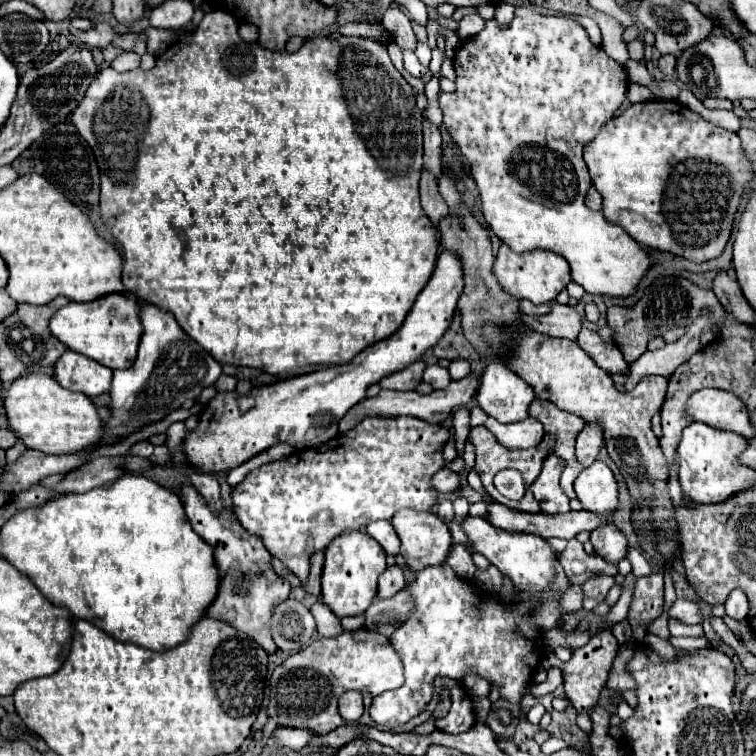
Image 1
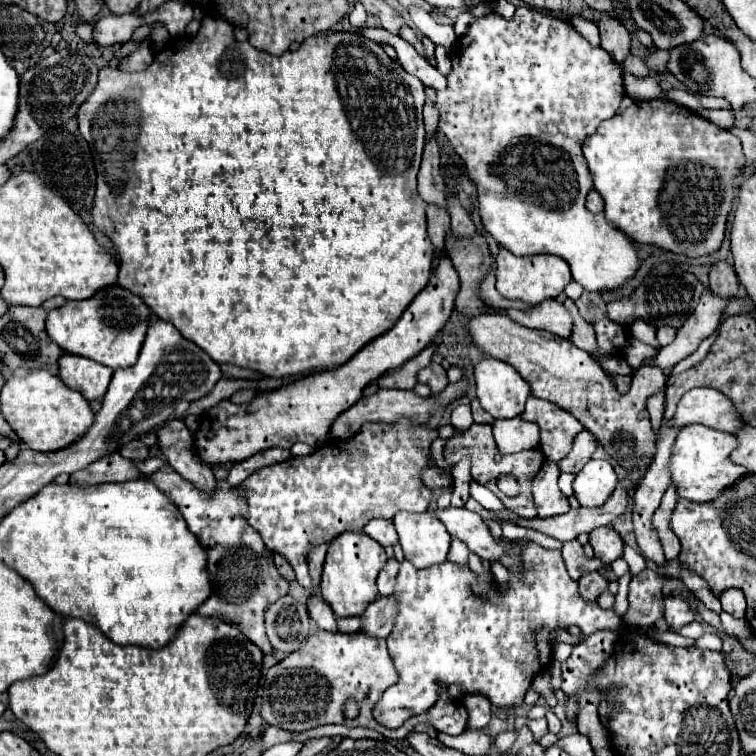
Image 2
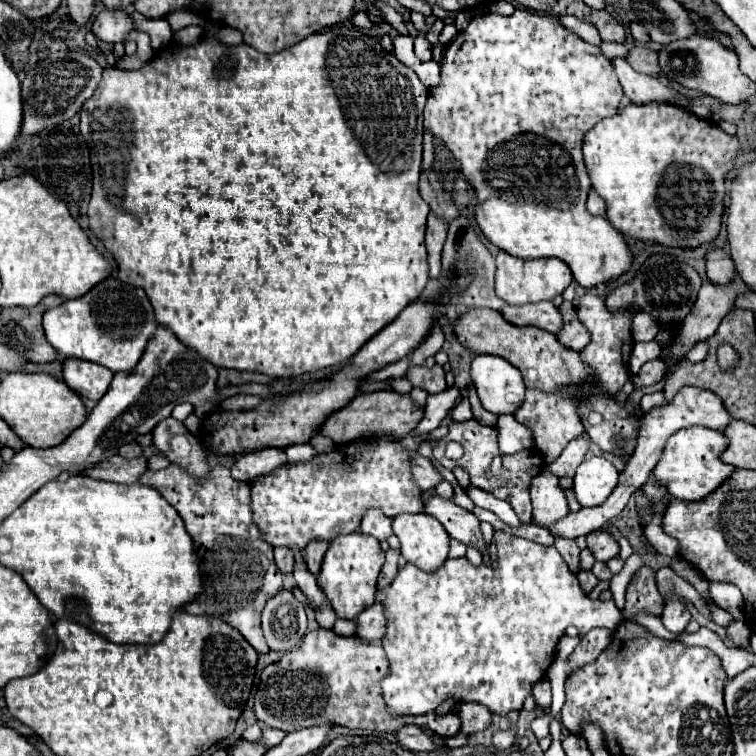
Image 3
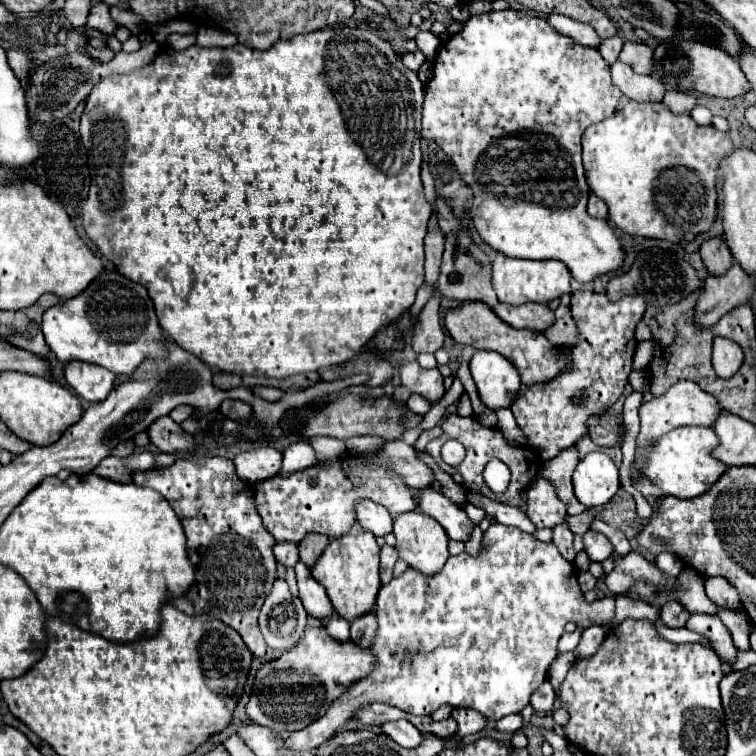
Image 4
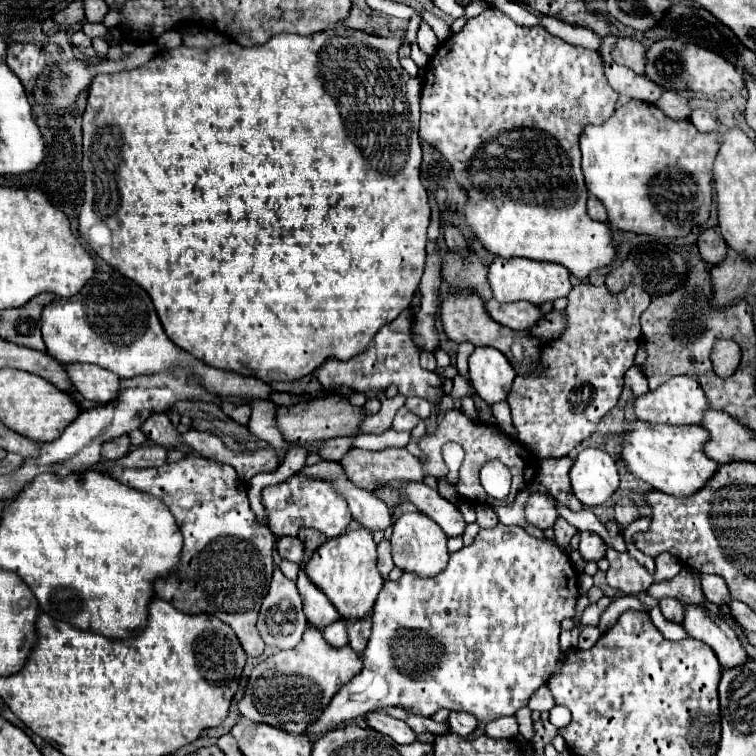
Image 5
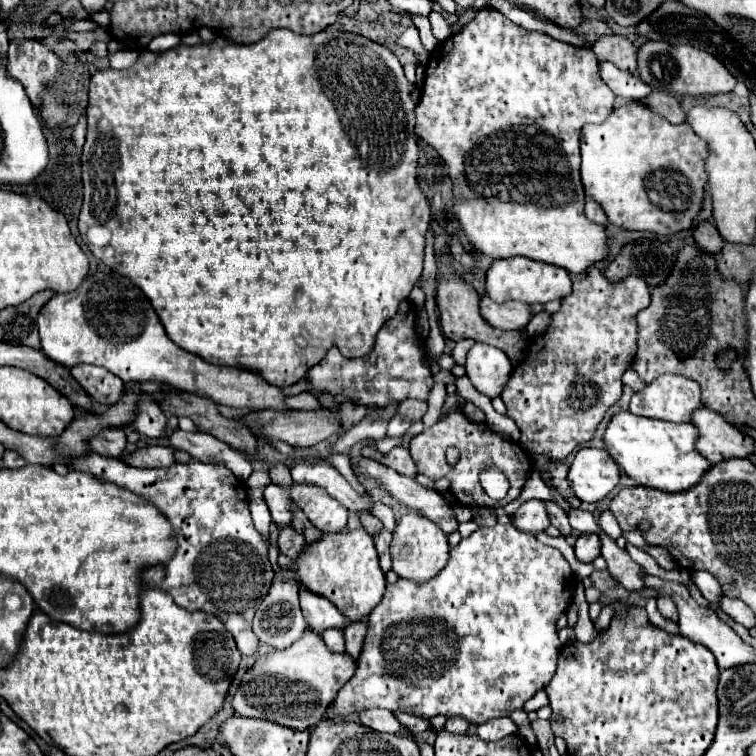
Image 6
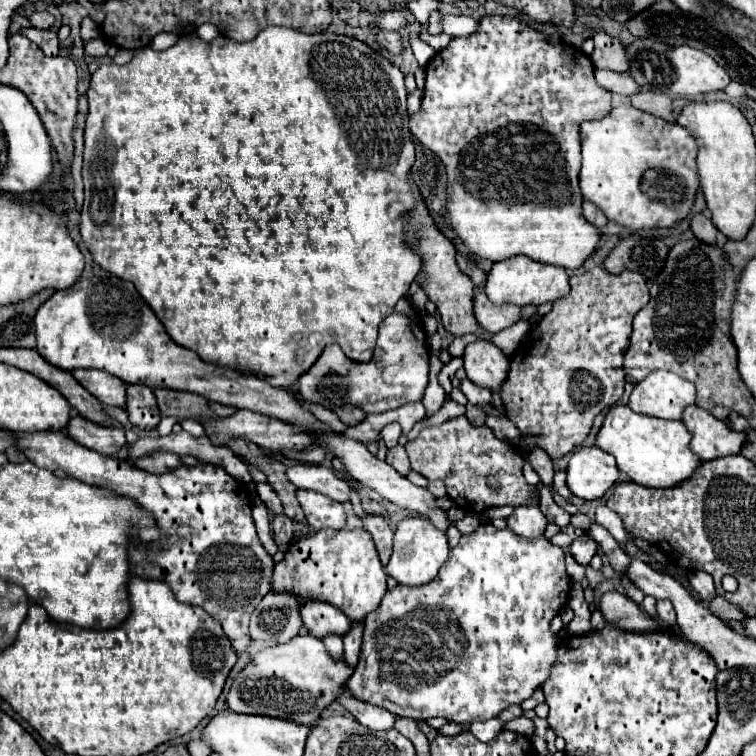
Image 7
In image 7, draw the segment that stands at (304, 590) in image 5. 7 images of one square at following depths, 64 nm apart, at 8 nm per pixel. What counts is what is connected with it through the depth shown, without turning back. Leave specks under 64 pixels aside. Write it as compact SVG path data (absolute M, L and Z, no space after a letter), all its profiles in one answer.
M312 600L302 602L300 614L306 630L320 640L326 638L328 634L344 636L352 626L352 622L328 602L312 602Z

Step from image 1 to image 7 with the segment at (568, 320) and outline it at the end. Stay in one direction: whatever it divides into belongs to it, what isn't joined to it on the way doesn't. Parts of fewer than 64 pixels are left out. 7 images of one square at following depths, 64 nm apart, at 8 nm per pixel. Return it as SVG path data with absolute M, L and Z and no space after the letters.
M478 290L474 294L474 318L484 332L496 334L520 320L520 306L514 306L514 304L494 306L488 300L486 292Z

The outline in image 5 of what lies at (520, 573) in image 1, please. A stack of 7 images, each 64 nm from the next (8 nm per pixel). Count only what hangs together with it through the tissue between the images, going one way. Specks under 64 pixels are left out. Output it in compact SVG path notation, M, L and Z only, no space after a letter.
M398 482L396 490L400 490L400 494L422 514L432 518L446 536L460 536L464 532L466 522L462 520L462 514L452 502L442 498L438 490L432 490L422 482Z

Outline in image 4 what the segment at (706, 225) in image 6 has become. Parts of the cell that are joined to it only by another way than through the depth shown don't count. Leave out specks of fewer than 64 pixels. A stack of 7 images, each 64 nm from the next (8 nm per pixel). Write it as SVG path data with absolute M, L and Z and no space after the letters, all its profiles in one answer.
M712 236L712 238L704 240L700 246L700 254L702 254L704 266L712 274L724 274L724 270L728 270L728 266L732 264L732 254L722 238Z

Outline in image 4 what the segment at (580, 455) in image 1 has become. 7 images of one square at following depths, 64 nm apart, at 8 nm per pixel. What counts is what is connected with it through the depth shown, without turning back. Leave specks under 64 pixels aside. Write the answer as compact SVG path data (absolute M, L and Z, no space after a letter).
M570 448L570 450L564 450L562 454L558 454L556 458L546 460L540 470L540 476L552 482L558 498L568 506L568 514L572 514L572 516L582 514L586 510L586 506L582 506L572 492L572 478L570 476L572 476L576 464L578 464L578 454L574 448Z

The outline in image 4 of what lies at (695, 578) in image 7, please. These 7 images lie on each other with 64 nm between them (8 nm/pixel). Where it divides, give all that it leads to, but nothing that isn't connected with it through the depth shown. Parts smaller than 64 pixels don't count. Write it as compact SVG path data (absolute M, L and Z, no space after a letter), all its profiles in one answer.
M708 576L704 582L706 582L706 596L716 606L724 606L724 608L732 608L732 610L738 608L738 604L740 604L738 594L736 594L734 586L730 582L726 582L726 578L722 578L722 576Z

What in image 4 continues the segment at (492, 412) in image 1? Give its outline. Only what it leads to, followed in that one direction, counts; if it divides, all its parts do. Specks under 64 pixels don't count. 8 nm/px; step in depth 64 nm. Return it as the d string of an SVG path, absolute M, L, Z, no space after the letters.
M476 350L470 360L470 372L476 382L480 400L488 408L498 410L512 404L520 388L520 376L502 354Z

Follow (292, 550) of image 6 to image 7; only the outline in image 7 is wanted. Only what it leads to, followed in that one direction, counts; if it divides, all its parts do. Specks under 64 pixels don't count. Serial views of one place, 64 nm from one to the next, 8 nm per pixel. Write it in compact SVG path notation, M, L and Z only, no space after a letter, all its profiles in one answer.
M280 512L280 514L274 514L272 534L274 534L274 542L278 544L278 548L280 548L282 552L286 552L288 544L290 544L296 536L308 534L308 526L302 524L302 522L294 522L294 520L288 518L284 512Z

